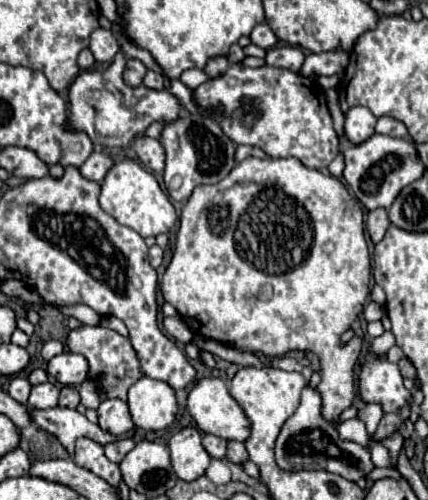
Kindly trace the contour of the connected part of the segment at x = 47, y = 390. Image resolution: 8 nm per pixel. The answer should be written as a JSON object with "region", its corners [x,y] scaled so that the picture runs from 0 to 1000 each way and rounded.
{"region":[[[117,762],[75,774],[65,810],[70,810],[70,814],[84,814],[84,818],[117,818],[117,814],[131,814],[131,810],[136,810],[136,774],[121,770]]]}

